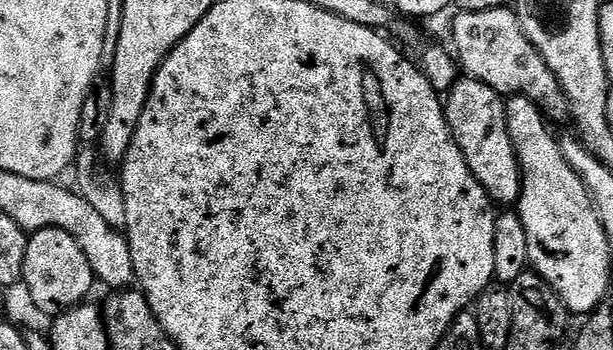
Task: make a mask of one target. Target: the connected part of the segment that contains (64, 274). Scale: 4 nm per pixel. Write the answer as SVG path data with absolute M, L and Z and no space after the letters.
M46 227L28 238L21 283L27 286L28 297L50 317L58 317L69 308L79 306L97 287L89 257L85 257L81 245L69 233L56 227Z

